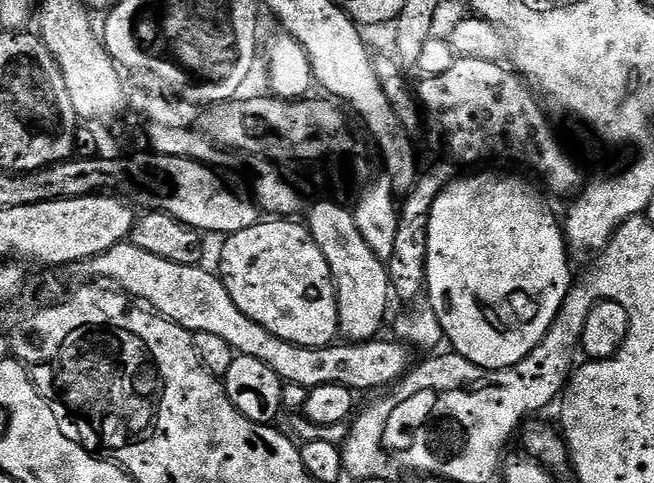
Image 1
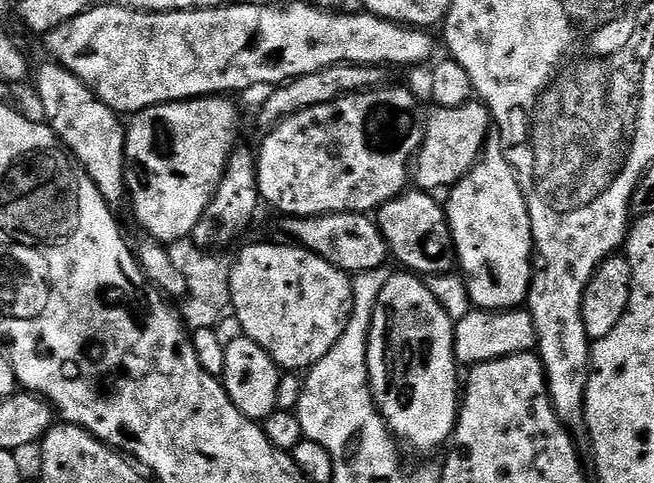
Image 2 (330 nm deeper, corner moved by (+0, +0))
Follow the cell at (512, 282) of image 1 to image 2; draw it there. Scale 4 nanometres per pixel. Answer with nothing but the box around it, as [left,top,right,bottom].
[446,135,534,312]

